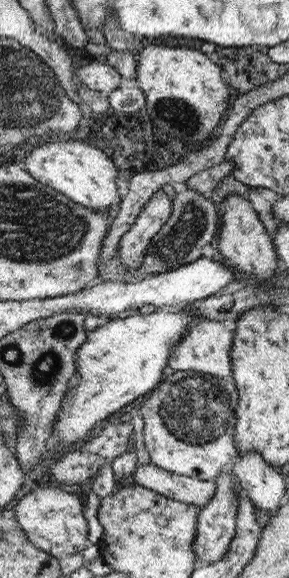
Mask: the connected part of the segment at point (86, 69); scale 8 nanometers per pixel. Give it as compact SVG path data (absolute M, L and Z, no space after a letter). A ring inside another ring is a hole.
M98 60L80 67L78 75L80 81L101 92L113 91L127 84L126 77L123 76L123 73L120 73L119 69L116 69L116 66Z

